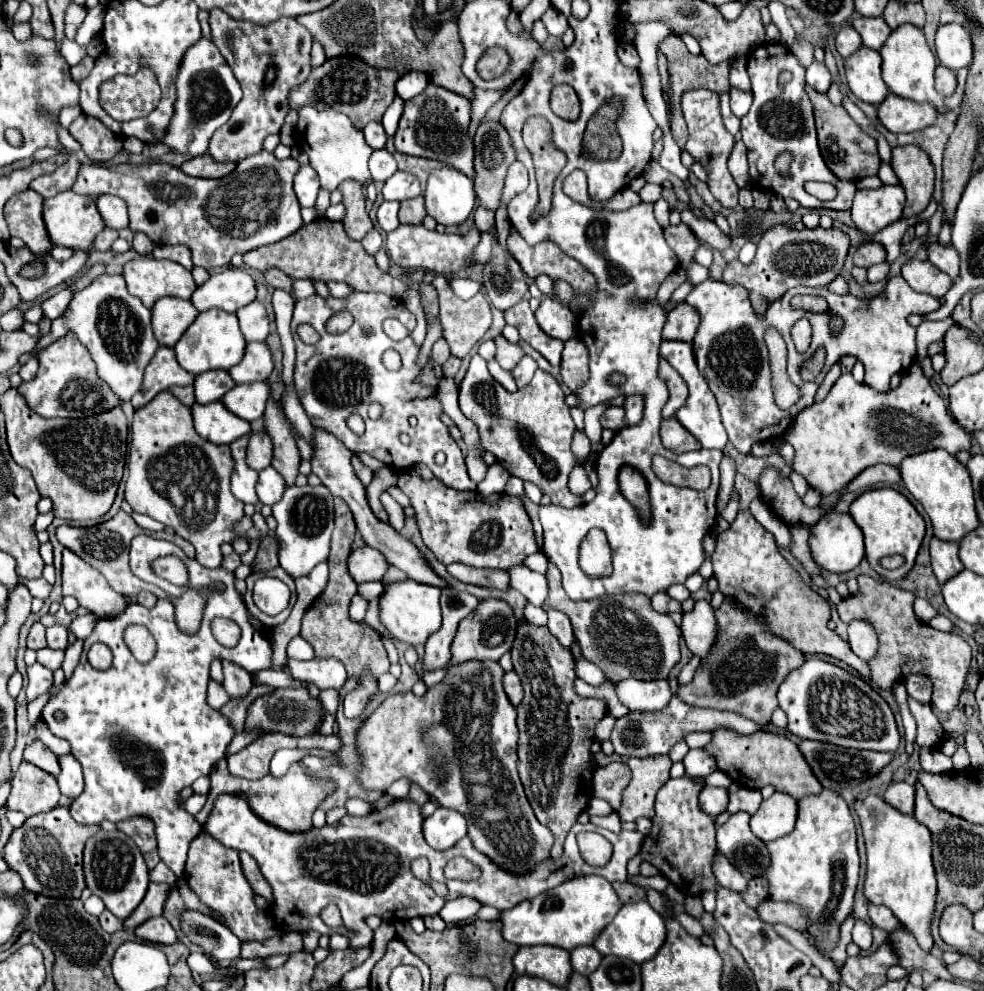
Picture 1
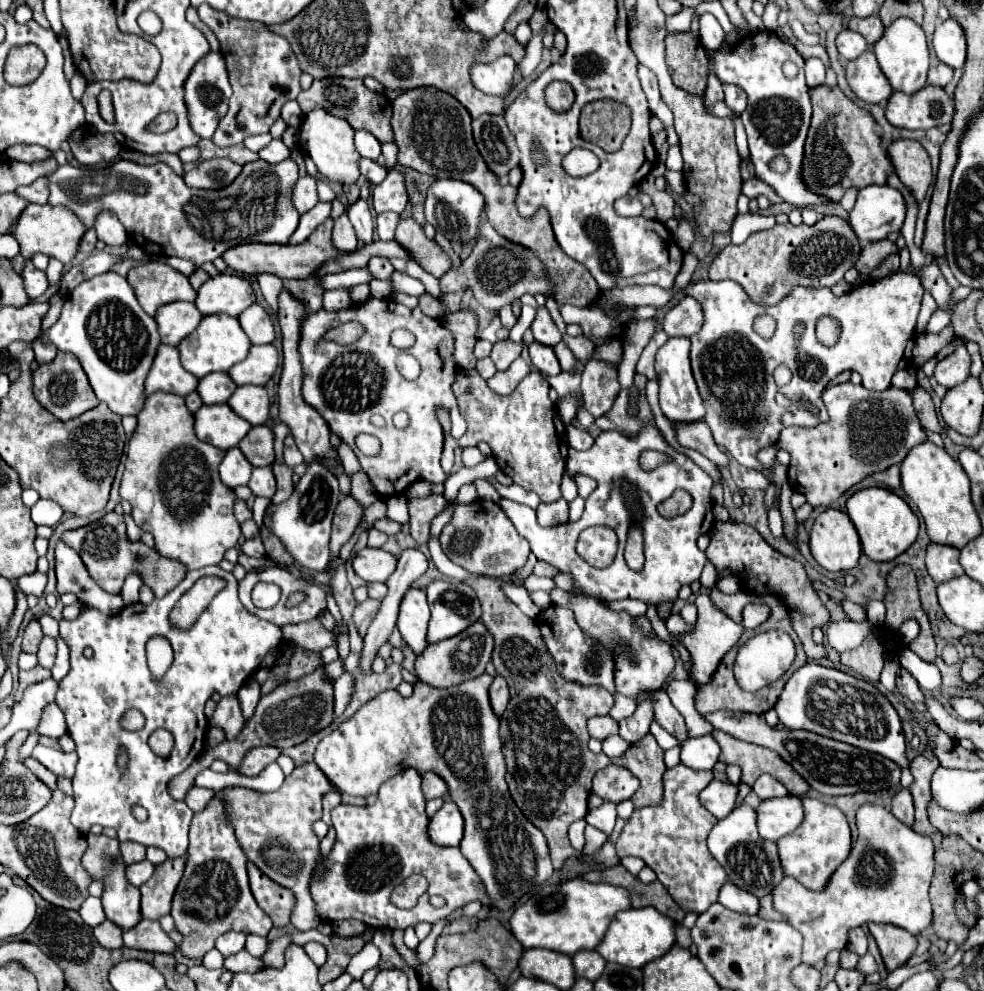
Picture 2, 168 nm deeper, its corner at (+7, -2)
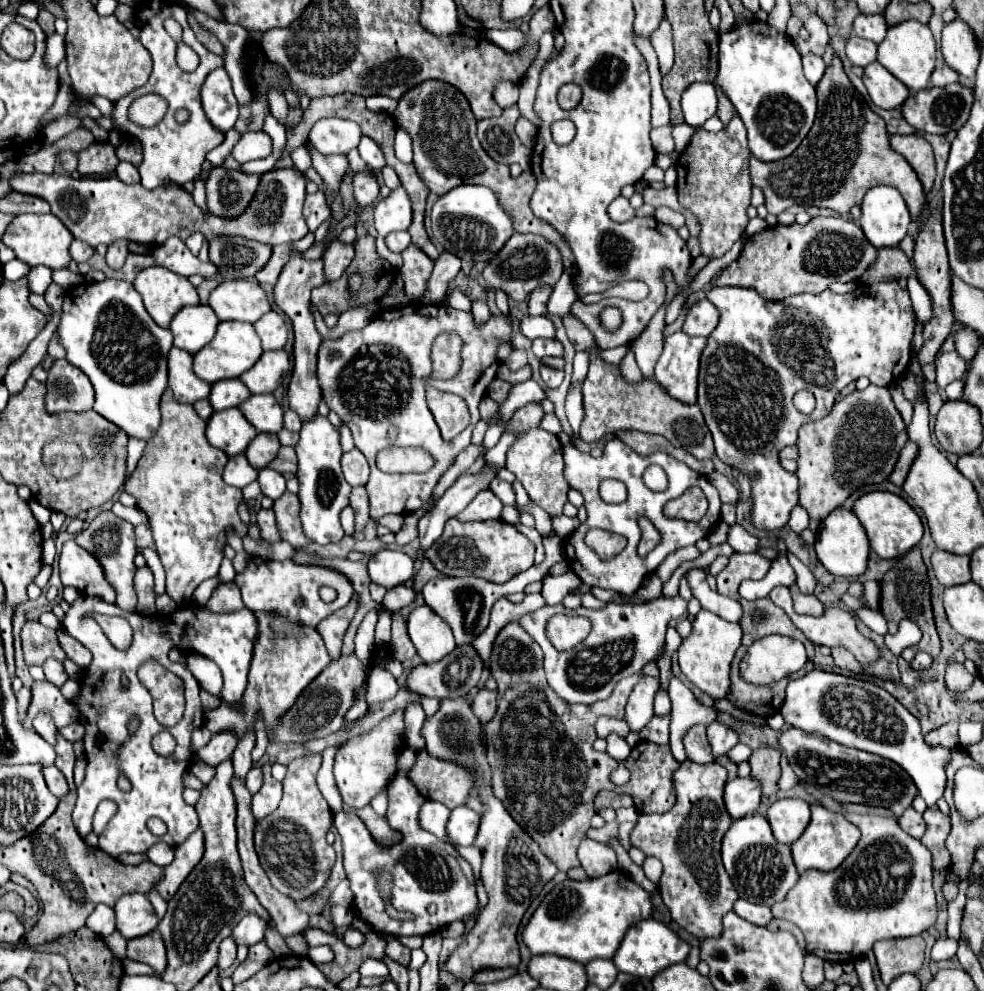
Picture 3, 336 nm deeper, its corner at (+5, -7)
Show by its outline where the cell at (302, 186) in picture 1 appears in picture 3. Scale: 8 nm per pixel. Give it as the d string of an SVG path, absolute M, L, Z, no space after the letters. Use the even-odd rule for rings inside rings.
M316 191L314 195L306 195L306 201L304 201L304 217L306 217L308 229L312 233L330 217L330 207L326 203L326 197L320 191Z

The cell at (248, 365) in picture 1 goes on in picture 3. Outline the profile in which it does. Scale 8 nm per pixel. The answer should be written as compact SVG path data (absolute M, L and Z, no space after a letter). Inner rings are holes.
M284 349L280 351L268 351L258 359L258 363L242 375L242 383L252 393L272 393L282 383L282 375L290 371L290 359Z

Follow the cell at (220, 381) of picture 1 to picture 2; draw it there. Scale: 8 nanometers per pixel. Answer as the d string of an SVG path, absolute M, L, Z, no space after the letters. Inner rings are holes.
M208 374L198 380L196 388L204 404L224 404L234 390L236 384L230 380L228 374Z

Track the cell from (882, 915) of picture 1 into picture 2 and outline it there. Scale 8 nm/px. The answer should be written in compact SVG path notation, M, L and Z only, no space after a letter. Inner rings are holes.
M870 922L868 928L870 928L872 936L876 938L876 944L880 948L880 954L884 958L888 972L902 966L916 950L916 938L898 926Z

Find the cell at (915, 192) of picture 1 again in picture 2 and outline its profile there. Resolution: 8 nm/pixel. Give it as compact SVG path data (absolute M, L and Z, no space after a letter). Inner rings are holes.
M896 140L888 148L888 158L900 182L910 190L916 202L922 202L932 184L930 158L922 144L916 140Z

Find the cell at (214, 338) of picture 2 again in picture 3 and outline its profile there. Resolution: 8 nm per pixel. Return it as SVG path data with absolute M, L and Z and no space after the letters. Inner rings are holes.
M222 321L218 325L216 337L194 355L194 373L202 377L206 383L216 383L222 379L236 379L244 371L248 371L262 355L260 339L252 327L252 323L244 321Z

